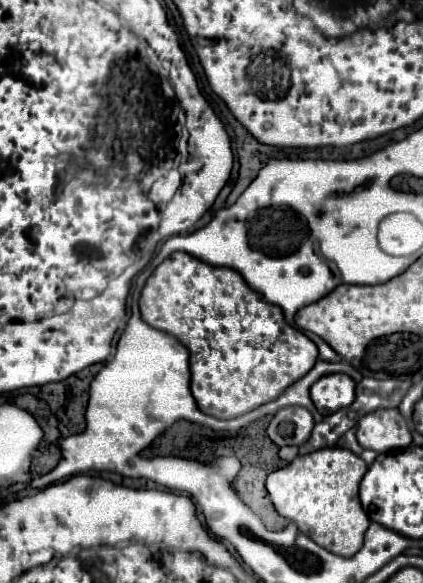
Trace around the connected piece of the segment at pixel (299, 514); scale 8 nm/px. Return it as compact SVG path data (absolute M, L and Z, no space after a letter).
M325 447L299 455L287 467L273 471L267 477L267 491L275 509L293 521L301 533L335 555L351 557L361 549L369 525L369 517L359 501L359 483L365 473L367 465L363 459L349 449Z

